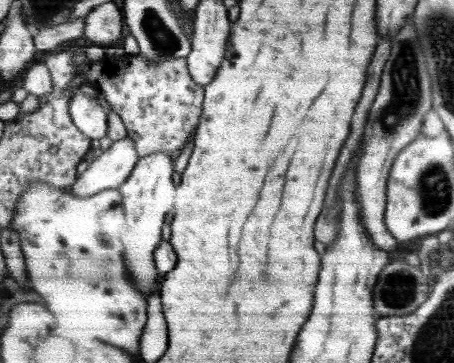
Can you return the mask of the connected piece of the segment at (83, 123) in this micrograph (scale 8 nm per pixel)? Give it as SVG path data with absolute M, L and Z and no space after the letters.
M77 90L70 99L70 116L74 125L91 139L105 137L108 128L108 114L99 100Z

